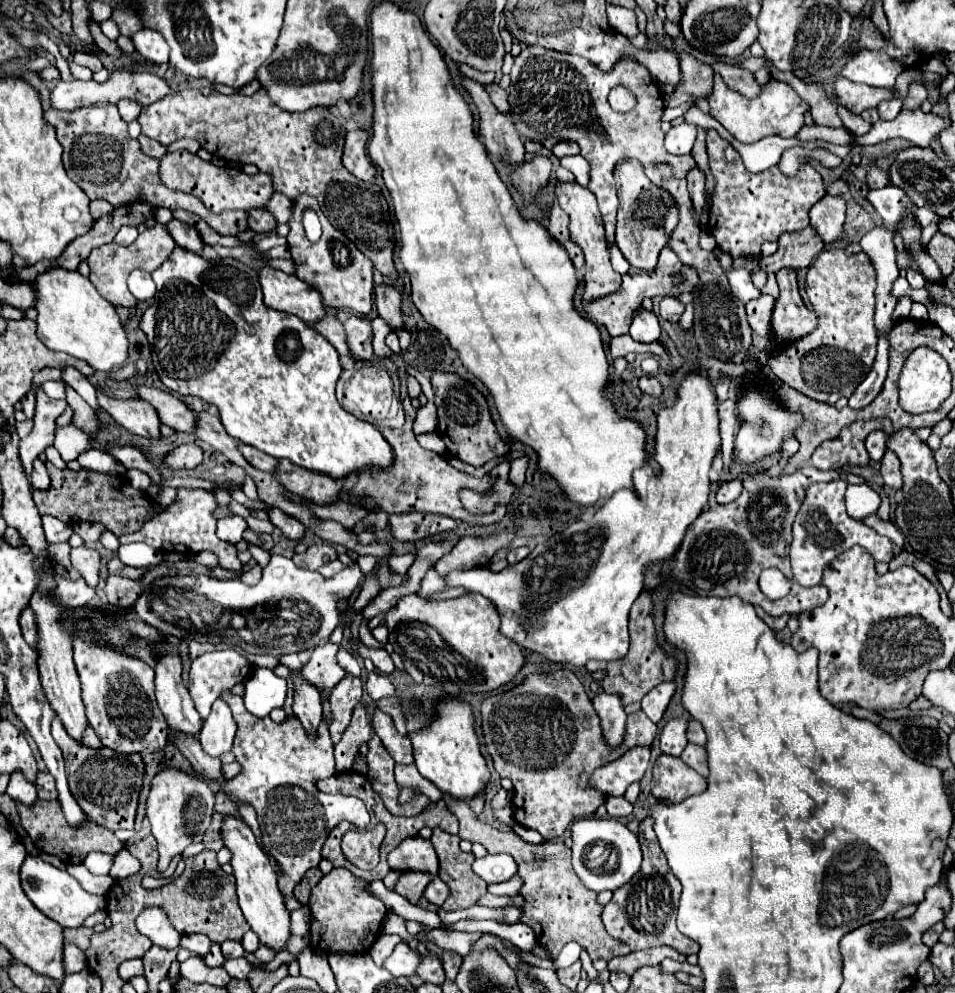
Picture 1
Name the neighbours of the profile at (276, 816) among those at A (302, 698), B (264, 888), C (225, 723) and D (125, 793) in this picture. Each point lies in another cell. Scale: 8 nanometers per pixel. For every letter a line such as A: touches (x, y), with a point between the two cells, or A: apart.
A: touches (305, 730)
B: touches (278, 885)
C: touches (233, 719)
D: apart

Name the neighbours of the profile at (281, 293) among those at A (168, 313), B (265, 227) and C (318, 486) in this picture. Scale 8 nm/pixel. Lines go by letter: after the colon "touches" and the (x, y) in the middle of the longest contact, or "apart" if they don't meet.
A: touches (272, 307)
B: apart
C: apart

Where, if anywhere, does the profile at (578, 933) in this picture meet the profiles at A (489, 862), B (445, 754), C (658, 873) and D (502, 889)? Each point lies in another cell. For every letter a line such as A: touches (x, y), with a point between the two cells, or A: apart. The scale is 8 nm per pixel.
A: touches (509, 855)
B: touches (454, 797)
C: touches (611, 935)
D: touches (521, 886)

